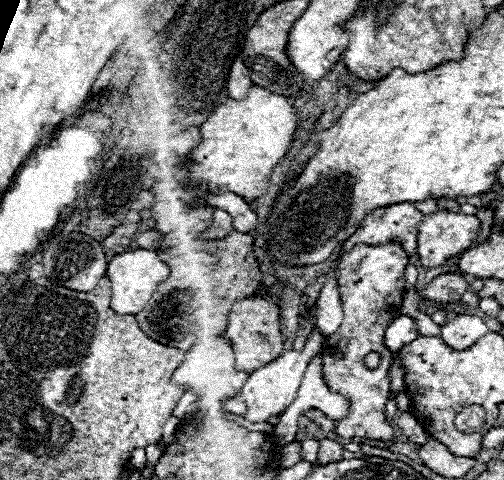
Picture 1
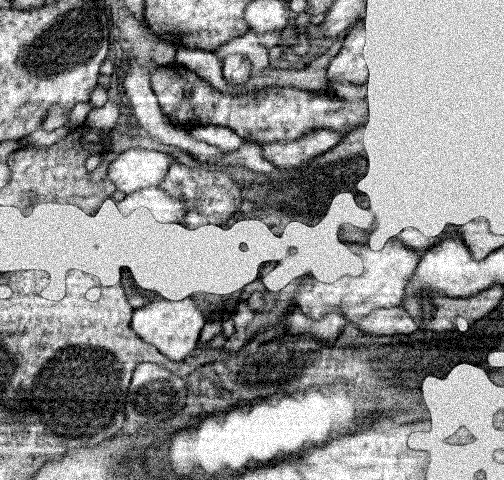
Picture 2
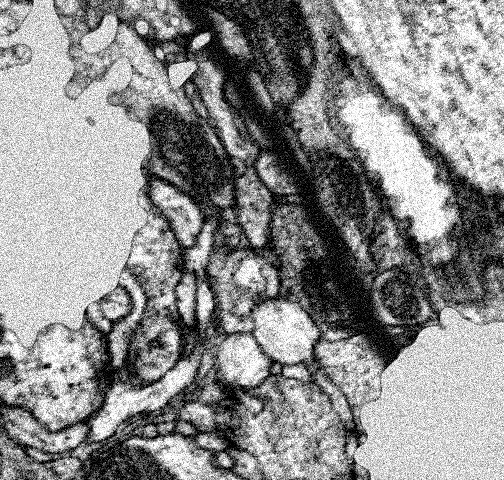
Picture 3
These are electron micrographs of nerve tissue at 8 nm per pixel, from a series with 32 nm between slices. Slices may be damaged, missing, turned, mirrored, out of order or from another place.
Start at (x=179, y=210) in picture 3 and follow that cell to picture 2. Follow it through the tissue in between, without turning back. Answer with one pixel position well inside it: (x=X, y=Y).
(x=289, y=156)

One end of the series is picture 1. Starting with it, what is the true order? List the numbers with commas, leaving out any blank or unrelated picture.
1, 2, 3

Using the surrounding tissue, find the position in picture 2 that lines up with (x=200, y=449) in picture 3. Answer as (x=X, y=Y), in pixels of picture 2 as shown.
(x=73, y=105)

